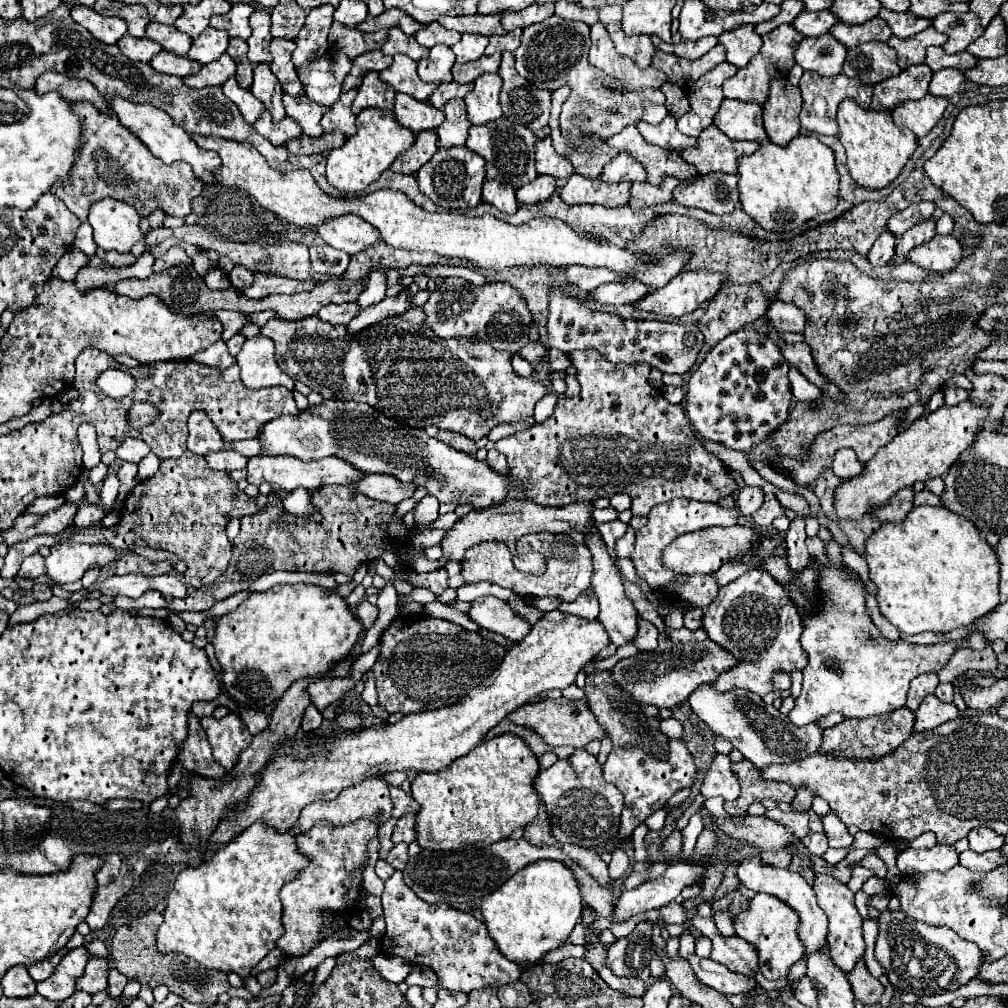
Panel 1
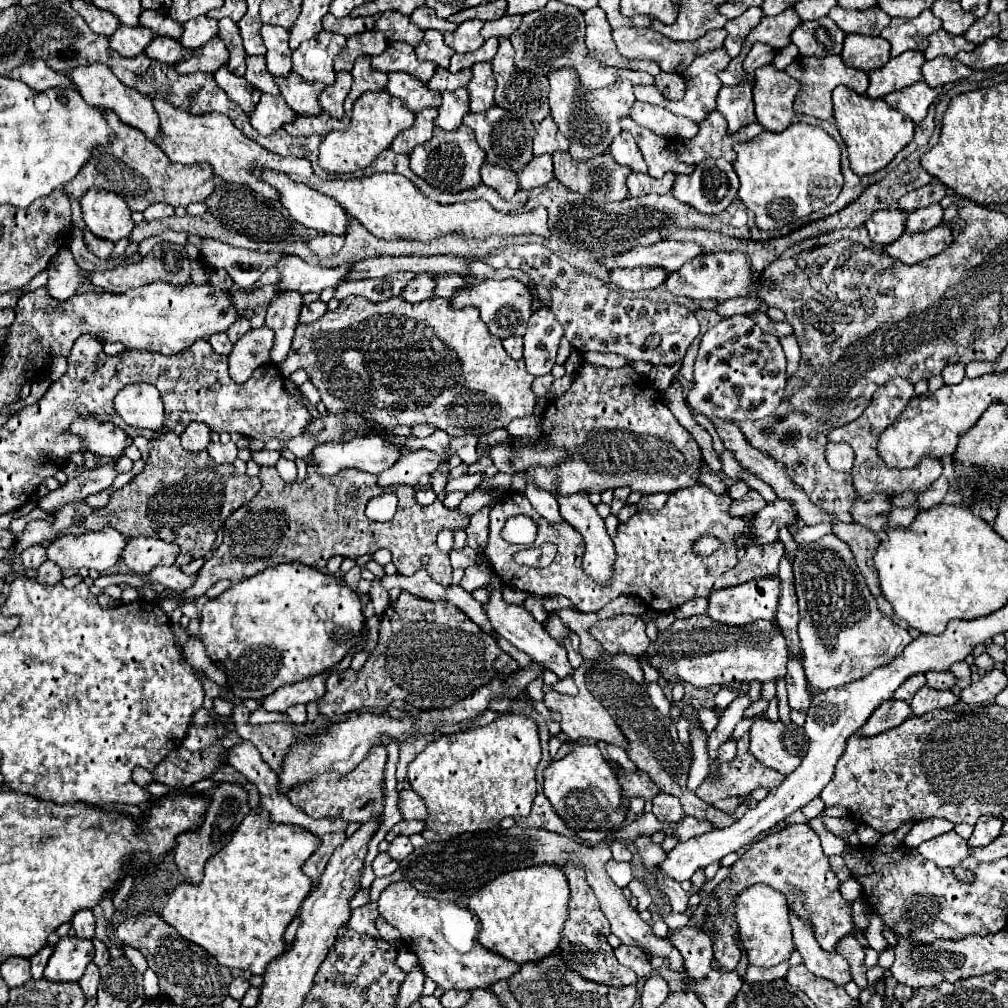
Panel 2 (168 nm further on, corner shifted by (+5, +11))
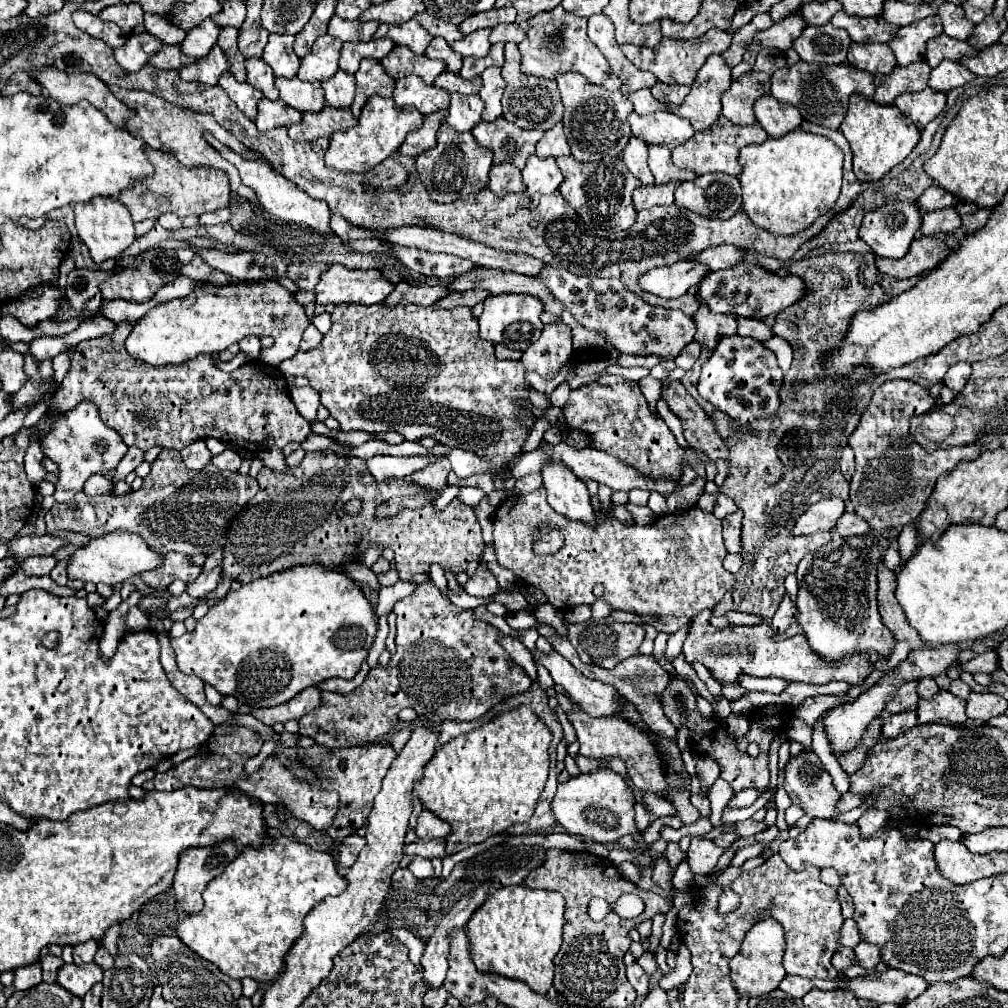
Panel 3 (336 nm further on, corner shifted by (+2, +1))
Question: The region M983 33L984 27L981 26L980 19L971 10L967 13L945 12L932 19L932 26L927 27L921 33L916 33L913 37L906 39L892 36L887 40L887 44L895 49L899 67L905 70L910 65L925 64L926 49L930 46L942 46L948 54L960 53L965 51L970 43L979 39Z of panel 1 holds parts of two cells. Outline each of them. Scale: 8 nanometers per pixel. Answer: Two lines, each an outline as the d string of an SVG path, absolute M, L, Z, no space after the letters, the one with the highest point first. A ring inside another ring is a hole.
M971 10L967 13L940 13L932 19L932 27L947 36L947 42L942 47L948 54L965 51L984 33L980 19Z
M929 26L921 33L913 37L902 39L892 36L887 44L895 49L898 56L898 64L901 70L907 69L910 65L925 64L926 49L930 46L941 47L947 42L944 33L936 31L935 27Z

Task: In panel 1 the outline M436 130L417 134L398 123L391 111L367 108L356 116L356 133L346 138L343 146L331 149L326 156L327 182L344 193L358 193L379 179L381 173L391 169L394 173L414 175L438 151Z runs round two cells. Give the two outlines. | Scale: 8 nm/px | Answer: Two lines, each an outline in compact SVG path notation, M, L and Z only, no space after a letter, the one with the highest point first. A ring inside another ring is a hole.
M367 108L356 116L356 133L346 138L343 146L331 149L326 156L327 182L344 193L358 193L379 179L398 155L413 146L416 134L398 123L391 111Z
M436 130L421 131L416 134L413 146L404 151L389 166L394 173L414 175L438 151L438 135Z

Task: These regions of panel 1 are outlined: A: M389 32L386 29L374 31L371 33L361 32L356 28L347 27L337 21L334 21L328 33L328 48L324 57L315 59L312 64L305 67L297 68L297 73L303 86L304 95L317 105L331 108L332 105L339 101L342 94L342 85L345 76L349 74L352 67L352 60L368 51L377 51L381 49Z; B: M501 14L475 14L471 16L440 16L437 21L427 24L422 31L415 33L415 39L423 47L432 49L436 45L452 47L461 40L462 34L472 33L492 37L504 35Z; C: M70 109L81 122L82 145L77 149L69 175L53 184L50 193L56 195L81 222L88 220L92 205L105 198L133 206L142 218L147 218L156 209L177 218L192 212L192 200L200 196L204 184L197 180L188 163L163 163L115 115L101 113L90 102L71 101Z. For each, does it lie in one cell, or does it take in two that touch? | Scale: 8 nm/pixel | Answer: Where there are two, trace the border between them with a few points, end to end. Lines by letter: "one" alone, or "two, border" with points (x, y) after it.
A: two, border (329, 50), (341, 50), (351, 60)
B: two, border (437, 22), (450, 29), (462, 33)
C: one

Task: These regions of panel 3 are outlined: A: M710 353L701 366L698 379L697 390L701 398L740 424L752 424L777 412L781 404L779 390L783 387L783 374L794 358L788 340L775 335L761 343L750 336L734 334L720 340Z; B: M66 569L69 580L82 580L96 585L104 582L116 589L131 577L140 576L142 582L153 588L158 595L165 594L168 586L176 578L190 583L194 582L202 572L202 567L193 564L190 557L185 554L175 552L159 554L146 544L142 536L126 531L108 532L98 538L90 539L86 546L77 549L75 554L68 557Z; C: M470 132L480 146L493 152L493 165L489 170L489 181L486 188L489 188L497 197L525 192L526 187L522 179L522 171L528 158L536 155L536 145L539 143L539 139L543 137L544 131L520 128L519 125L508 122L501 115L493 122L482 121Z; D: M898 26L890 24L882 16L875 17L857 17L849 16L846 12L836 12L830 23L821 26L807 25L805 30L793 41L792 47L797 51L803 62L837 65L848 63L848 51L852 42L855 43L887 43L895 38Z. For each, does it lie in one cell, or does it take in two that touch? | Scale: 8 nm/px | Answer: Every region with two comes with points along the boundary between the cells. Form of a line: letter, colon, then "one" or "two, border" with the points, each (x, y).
A: two, border (761, 343), (774, 354), (776, 363), (783, 373)
B: two, border (163, 555), (161, 562), (156, 567), (142, 571), (138, 575)
C: two, border (493, 164), (508, 162), (521, 171)
D: two, border (829, 23), (842, 28), (852, 41)

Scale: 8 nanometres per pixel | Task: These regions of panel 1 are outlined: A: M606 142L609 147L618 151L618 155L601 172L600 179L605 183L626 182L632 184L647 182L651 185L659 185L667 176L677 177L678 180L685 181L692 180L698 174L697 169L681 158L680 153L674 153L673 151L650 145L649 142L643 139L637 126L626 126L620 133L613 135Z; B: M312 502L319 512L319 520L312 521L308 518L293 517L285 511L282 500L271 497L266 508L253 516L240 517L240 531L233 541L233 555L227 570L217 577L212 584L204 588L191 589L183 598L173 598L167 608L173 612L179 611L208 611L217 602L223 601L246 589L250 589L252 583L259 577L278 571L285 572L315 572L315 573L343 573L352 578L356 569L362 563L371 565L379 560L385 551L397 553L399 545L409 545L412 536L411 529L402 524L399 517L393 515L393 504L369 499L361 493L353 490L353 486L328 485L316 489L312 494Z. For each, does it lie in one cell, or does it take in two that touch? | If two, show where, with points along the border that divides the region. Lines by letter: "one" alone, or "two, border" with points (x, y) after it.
A: two, border (618, 153), (624, 152), (632, 156), (644, 169), (646, 181)
B: one

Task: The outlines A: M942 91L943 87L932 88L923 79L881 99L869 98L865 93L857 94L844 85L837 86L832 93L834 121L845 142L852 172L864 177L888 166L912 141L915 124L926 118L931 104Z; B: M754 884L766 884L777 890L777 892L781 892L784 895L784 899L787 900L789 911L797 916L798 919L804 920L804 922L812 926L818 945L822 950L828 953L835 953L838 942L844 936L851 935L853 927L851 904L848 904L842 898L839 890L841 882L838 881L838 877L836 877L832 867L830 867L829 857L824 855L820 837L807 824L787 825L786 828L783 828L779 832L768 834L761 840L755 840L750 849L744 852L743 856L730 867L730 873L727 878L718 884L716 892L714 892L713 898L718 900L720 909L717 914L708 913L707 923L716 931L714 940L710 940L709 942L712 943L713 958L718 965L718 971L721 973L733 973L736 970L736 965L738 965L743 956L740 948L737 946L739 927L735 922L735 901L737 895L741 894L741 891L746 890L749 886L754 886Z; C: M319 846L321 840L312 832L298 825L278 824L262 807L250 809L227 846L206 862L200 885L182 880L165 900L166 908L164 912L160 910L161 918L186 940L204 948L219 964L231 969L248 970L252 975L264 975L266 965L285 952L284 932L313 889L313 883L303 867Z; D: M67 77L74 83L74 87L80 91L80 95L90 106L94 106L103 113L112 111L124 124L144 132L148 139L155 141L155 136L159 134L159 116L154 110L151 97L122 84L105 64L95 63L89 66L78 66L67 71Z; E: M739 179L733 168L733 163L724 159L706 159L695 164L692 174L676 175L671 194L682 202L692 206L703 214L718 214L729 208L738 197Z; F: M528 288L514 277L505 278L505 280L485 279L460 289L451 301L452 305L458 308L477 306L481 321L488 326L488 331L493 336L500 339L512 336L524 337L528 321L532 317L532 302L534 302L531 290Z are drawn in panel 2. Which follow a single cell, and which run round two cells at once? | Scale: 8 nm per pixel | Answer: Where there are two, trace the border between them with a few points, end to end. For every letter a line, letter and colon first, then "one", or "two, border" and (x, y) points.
A: two, border (886, 98), (889, 104), (903, 113), (914, 124)
B: one
C: one
D: one
E: one
F: one

